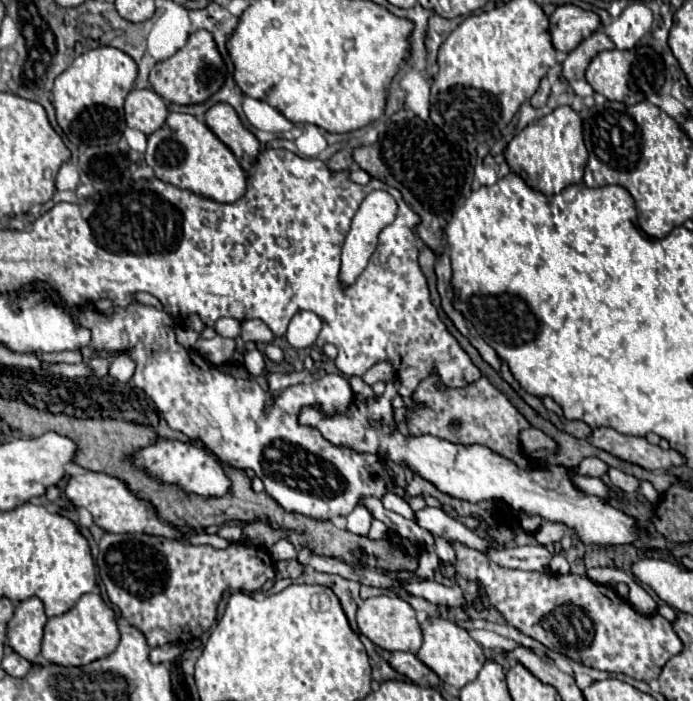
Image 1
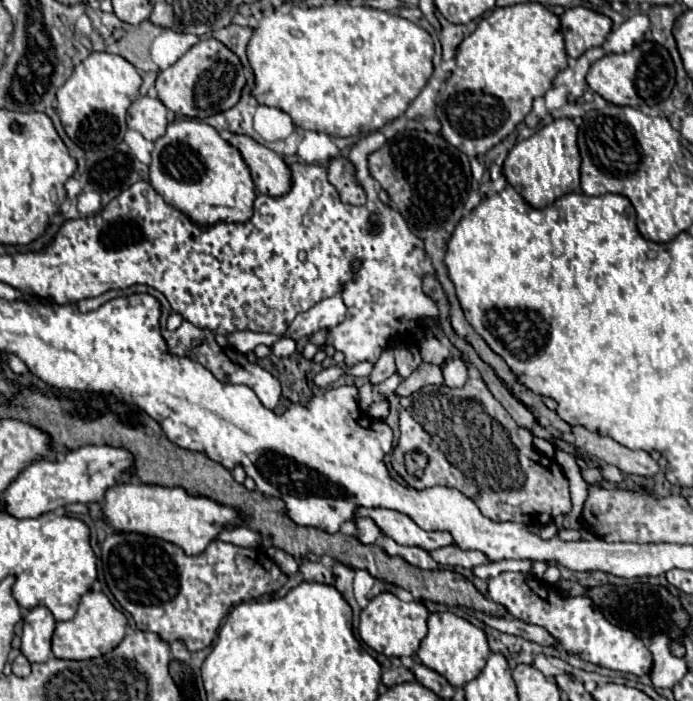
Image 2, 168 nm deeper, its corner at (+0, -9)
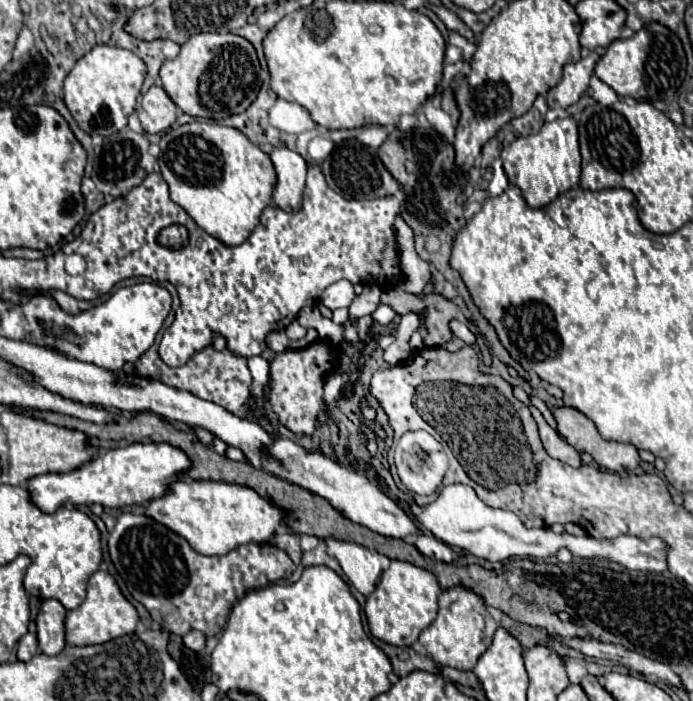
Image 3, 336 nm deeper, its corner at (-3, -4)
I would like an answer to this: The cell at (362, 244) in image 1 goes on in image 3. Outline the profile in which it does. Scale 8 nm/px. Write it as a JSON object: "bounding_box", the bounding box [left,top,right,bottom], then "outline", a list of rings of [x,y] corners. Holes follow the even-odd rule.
{"bounding_box":[323,281,355,309],"outline":[[[337,281],[337,283],[329,285],[323,293],[323,303],[329,309],[349,307],[353,299],[355,299],[355,293],[353,293],[353,283],[351,281]]]}

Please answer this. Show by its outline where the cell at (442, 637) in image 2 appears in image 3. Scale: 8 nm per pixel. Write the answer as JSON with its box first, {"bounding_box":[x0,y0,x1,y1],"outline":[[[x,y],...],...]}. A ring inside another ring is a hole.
{"bounding_box":[419,585,497,671],"outline":[[[463,585],[441,591],[439,595],[439,615],[437,619],[419,635],[419,643],[425,647],[427,655],[439,665],[471,671],[477,659],[485,653],[493,641],[497,621],[489,615],[485,601],[475,591],[469,591]]]}

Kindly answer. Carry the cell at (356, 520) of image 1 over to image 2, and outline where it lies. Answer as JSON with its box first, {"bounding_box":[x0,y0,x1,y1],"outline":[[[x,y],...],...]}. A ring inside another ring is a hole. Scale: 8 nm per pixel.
{"bounding_box":[354,518,380,544],"outline":[[[356,518],[354,520],[354,536],[364,542],[364,544],[373,544],[380,538],[380,528],[374,524],[372,518]]]}

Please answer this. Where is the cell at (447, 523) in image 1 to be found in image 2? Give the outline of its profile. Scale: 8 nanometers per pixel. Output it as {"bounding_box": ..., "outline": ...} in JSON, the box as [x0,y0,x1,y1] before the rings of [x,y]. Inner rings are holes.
{"bounding_box":[356,508,454,550],"outline":[[[360,508],[356,516],[370,516],[380,526],[380,530],[392,536],[398,544],[418,546],[424,550],[434,550],[434,548],[454,544],[454,538],[450,536],[450,532],[424,530],[402,512],[384,510],[384,508]]]}

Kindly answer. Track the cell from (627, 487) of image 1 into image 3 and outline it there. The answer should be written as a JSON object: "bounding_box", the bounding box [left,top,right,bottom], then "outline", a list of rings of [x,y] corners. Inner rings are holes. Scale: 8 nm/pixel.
{"bounding_box":[529,407,581,467],"outline":[[[529,407],[529,409],[531,409],[533,419],[537,421],[539,435],[541,435],[541,441],[543,441],[543,445],[545,445],[545,451],[547,451],[551,457],[555,457],[555,459],[559,459],[559,461],[563,461],[563,463],[567,463],[567,465],[571,465],[571,467],[579,467],[579,465],[581,465],[579,453],[557,435],[557,431],[545,421],[545,417],[541,415],[541,411],[539,411],[537,407]]]}

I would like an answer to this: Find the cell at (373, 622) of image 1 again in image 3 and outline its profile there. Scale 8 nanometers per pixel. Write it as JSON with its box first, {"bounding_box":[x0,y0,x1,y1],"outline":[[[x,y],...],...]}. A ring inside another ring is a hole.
{"bounding_box":[365,561,439,647],"outline":[[[391,561],[389,569],[383,571],[375,591],[367,597],[365,615],[369,621],[371,633],[397,647],[409,647],[417,641],[419,633],[431,625],[437,617],[437,597],[439,597],[437,577],[421,567],[415,567],[407,561]]]}

